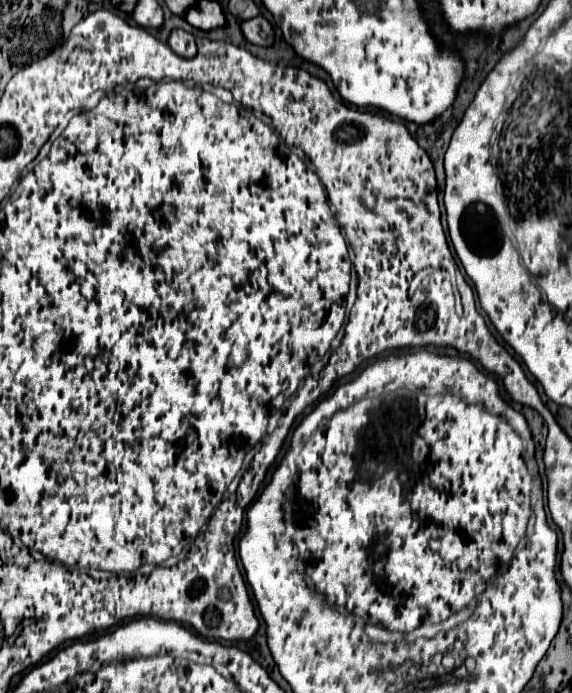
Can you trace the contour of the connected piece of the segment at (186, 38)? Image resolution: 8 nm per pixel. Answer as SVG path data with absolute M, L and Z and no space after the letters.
M175 29L169 37L169 47L185 59L191 59L197 55L197 45L195 45L195 37L183 29Z

